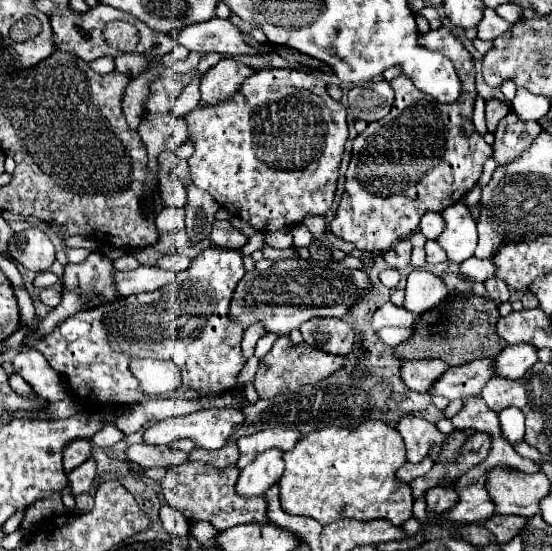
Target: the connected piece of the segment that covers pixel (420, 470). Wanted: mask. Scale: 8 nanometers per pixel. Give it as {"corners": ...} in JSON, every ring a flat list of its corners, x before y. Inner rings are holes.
{"corners":[[425,459,425,461,421,461,421,463,405,463,399,471,397,471,397,479,399,481,403,481,403,483,411,483,413,479,417,479,417,477,423,477,429,469,431,469,431,459]]}

